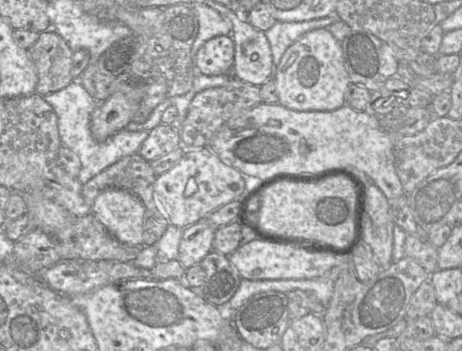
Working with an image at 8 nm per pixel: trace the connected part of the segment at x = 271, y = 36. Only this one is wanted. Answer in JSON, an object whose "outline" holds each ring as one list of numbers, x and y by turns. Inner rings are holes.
{"outline":[[336,16,300,22,277,21,269,30,264,32,270,44,274,69,279,65,285,51,304,34,312,30,327,28,335,21]]}

